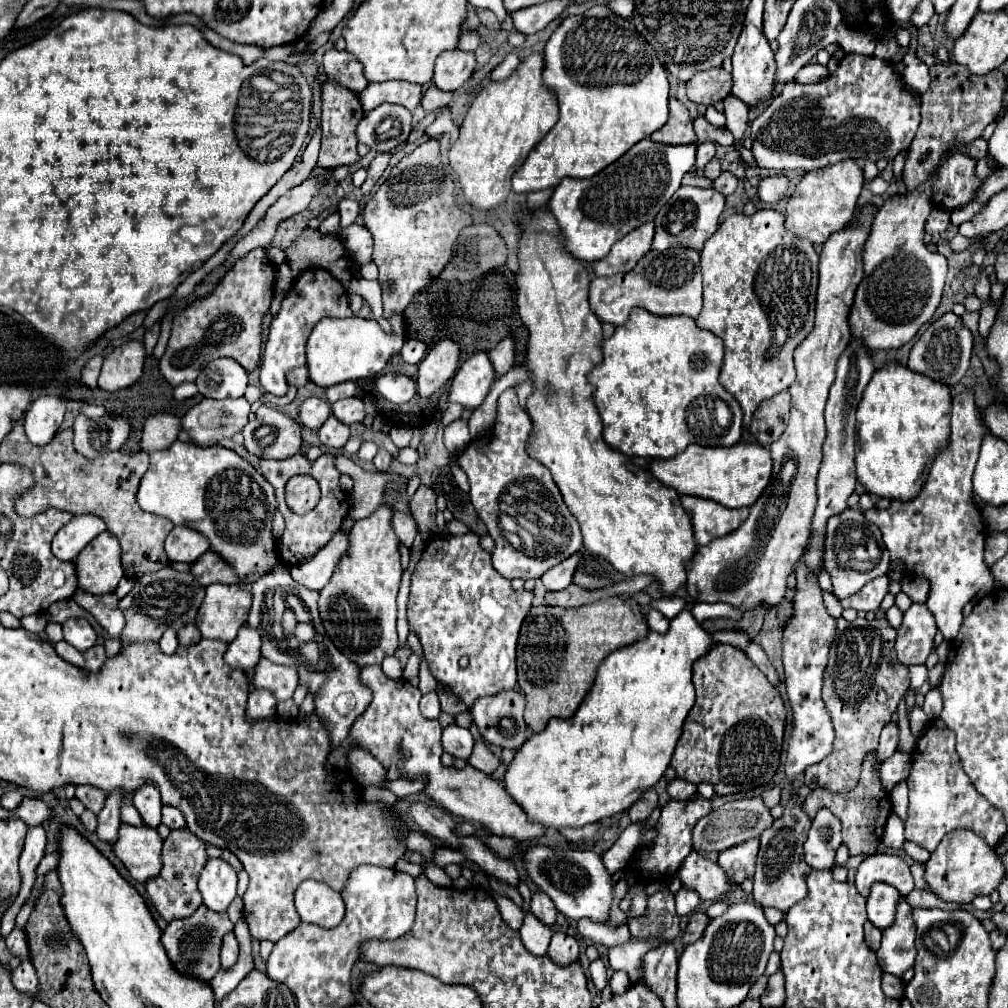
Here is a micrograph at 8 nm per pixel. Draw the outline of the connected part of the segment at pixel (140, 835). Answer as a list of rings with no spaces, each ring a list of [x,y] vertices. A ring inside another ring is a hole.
[[[128,823],[120,825],[118,839],[112,843],[112,851],[116,853],[116,857],[140,883],[144,883],[160,871],[160,849],[162,839],[158,837],[156,829],[134,827]]]

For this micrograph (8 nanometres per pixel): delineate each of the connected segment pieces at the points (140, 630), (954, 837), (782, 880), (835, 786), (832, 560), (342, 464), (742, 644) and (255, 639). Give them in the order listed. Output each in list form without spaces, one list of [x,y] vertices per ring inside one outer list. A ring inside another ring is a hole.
[[[166,567],[156,573],[142,575],[136,581],[134,589],[118,603],[126,619],[126,627],[122,633],[122,649],[132,643],[158,643],[166,629],[178,633],[186,623],[192,623],[196,619],[196,611],[202,599],[204,587],[200,587],[190,573],[178,573]]]
[[[954,829],[952,833],[946,833],[938,849],[924,863],[924,879],[928,883],[928,889],[940,899],[958,905],[972,903],[978,895],[990,895],[998,887],[1002,877],[1004,865],[1000,861],[1000,855],[970,829]]]
[[[790,801],[784,807],[784,815],[778,821],[774,821],[770,829],[762,833],[760,853],[756,861],[756,873],[754,873],[754,891],[752,891],[756,905],[774,907],[782,913],[788,913],[792,905],[800,903],[808,895],[806,877],[812,869],[802,855],[802,843],[806,841],[808,829],[810,829],[808,815],[802,811],[800,803]]]
[[[844,617],[836,619],[836,635],[822,687],[822,699],[830,711],[836,739],[832,753],[824,761],[806,769],[804,783],[810,789],[820,787],[832,793],[846,793],[858,785],[864,755],[878,747],[882,727],[892,719],[910,687],[908,669],[896,659],[894,639],[896,629],[892,629],[886,619],[868,621],[858,617],[852,623]]]
[[[840,513],[836,517],[830,517],[828,519],[828,525],[826,525],[826,549],[824,549],[824,571],[830,575],[832,579],[832,593],[838,597],[838,599],[846,599],[854,593],[858,593],[868,581],[880,577],[880,575],[886,575],[888,573],[888,561],[886,561],[886,553],[882,555],[880,563],[870,569],[870,571],[854,571],[854,569],[848,569],[848,567],[840,567],[838,565],[838,559],[834,555],[834,531],[840,529],[842,521],[846,521],[848,515],[846,513]]]
[[[336,455],[334,457],[334,465],[340,469],[340,473],[346,473],[346,475],[350,475],[354,479],[352,507],[350,507],[348,517],[358,521],[358,519],[364,519],[364,517],[372,515],[372,511],[376,511],[380,507],[380,503],[384,505],[382,497],[384,497],[386,483],[392,479],[390,473],[368,473],[368,471],[362,471],[346,455]]]
[[[734,629],[732,633],[718,633],[716,631],[716,633],[712,633],[712,639],[714,639],[714,643],[730,643],[730,645],[734,645],[738,649],[746,649],[748,643],[752,641],[750,635],[746,631],[742,631],[742,629]]]
[[[244,625],[224,653],[226,665],[248,673],[250,669],[256,667],[256,663],[260,659],[260,643],[262,643],[260,633],[256,629],[250,629]]]

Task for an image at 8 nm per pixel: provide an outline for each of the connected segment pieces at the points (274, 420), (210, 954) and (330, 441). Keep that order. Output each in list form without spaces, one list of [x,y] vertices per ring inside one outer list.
[[[262,405],[256,411],[256,419],[252,419],[246,427],[244,427],[244,447],[248,449],[248,453],[256,455],[256,457],[264,457],[264,459],[286,459],[294,455],[294,425],[298,425],[294,419],[286,417],[282,411],[272,409]]]
[[[200,905],[198,911],[186,919],[176,919],[172,921],[164,933],[162,933],[162,945],[168,953],[168,959],[172,967],[188,977],[200,979],[204,983],[210,983],[214,975],[220,969],[220,945],[226,933],[232,931],[232,921],[228,919],[226,913],[216,913],[210,911],[208,907]]]
[[[330,417],[320,429],[318,429],[320,443],[330,449],[340,449],[350,439],[350,427],[340,423],[336,417]]]

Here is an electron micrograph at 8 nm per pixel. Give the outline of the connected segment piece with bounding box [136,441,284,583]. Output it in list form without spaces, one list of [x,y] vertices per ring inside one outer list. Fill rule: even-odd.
[[[174,441],[168,449],[162,449],[150,455],[150,467],[140,481],[136,499],[140,509],[166,517],[174,525],[184,525],[206,535],[210,541],[210,551],[220,553],[220,557],[224,557],[224,561],[228,561],[228,565],[236,569],[236,575],[244,583],[250,583],[252,581],[250,577],[262,577],[268,571],[272,573],[276,569],[284,569],[280,557],[276,555],[276,539],[272,535],[272,519],[278,507],[276,491],[262,477],[260,471],[256,471],[246,459],[242,459],[232,449],[200,447],[194,443]]]

